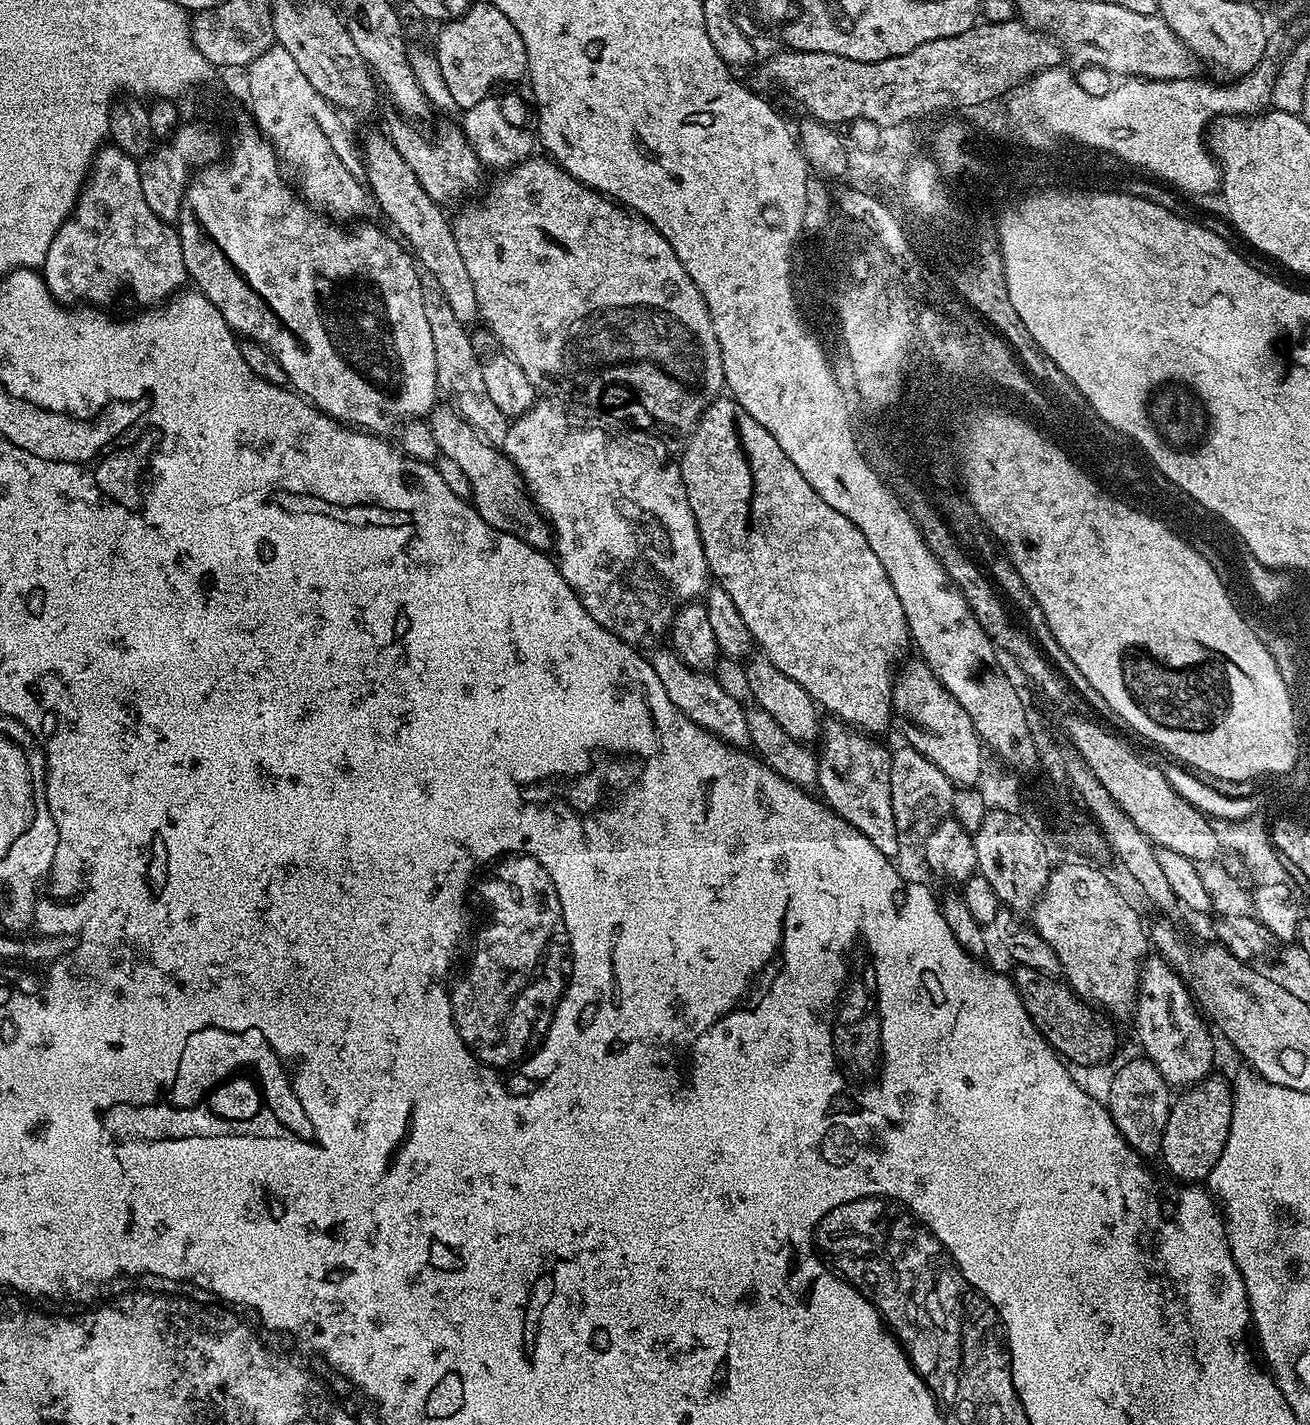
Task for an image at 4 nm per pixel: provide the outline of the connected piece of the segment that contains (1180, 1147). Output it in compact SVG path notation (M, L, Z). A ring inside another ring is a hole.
M1209 1078L1200 1084L1185 1088L1173 1099L1172 1109L1166 1118L1166 1130L1162 1134L1160 1156L1168 1172L1180 1182L1207 1181L1212 1168L1218 1162L1226 1146L1232 1121L1233 1089L1229 1081Z

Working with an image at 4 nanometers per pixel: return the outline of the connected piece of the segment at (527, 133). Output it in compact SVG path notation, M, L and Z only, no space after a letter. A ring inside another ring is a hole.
M504 90L504 93L493 94L482 98L478 106L463 109L461 120L458 120L459 127L464 129L468 145L475 152L485 169L500 168L507 170L521 164L523 160L533 155L538 144L538 133L540 122L537 109L531 99L523 100L516 90Z

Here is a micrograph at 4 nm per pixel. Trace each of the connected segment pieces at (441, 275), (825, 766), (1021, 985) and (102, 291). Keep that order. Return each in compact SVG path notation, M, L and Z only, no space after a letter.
M383 131L370 133L364 144L362 140L362 159L364 167L368 169L368 185L372 187L372 195L379 211L381 208L392 219L393 226L401 232L399 235L414 253L419 267L437 279L438 286L442 286L442 294L446 294L446 303L450 305L454 318L466 326L475 325L480 320L478 294L474 290L470 273L466 270L462 253L458 251L458 242L454 242L453 221L444 217L445 209L434 203L426 190L422 190L418 174L406 166L406 158L398 154L391 139Z
M829 719L822 728L818 749L818 792L825 804L836 812L854 830L866 834L882 854L896 858L900 852L901 837L896 834L894 806L890 802L890 766L892 752L879 744L879 739L853 728L842 720Z
M1016 966L1013 969L1013 972L1010 972L1010 979L1016 985L1017 994L1022 998L1022 1006L1026 1006L1026 1014L1030 1014L1037 1028L1049 1033L1052 1031L1056 1035L1055 1047L1065 1061L1073 1065L1100 1064L1111 1054L1112 1047L1116 1044L1115 1030L1104 1028L1091 1040L1092 1032L1100 1028L1100 1020L1095 1016L1097 1013L1087 1003L1082 1002L1063 979L1039 972L1030 966Z
M105 146L92 159L92 169L71 214L62 222L42 265L42 275L50 294L65 306L95 306L111 309L111 304L137 304L143 310L163 304L189 283L186 262L182 258L180 233L150 210L142 195L142 178L137 157L115 146Z

